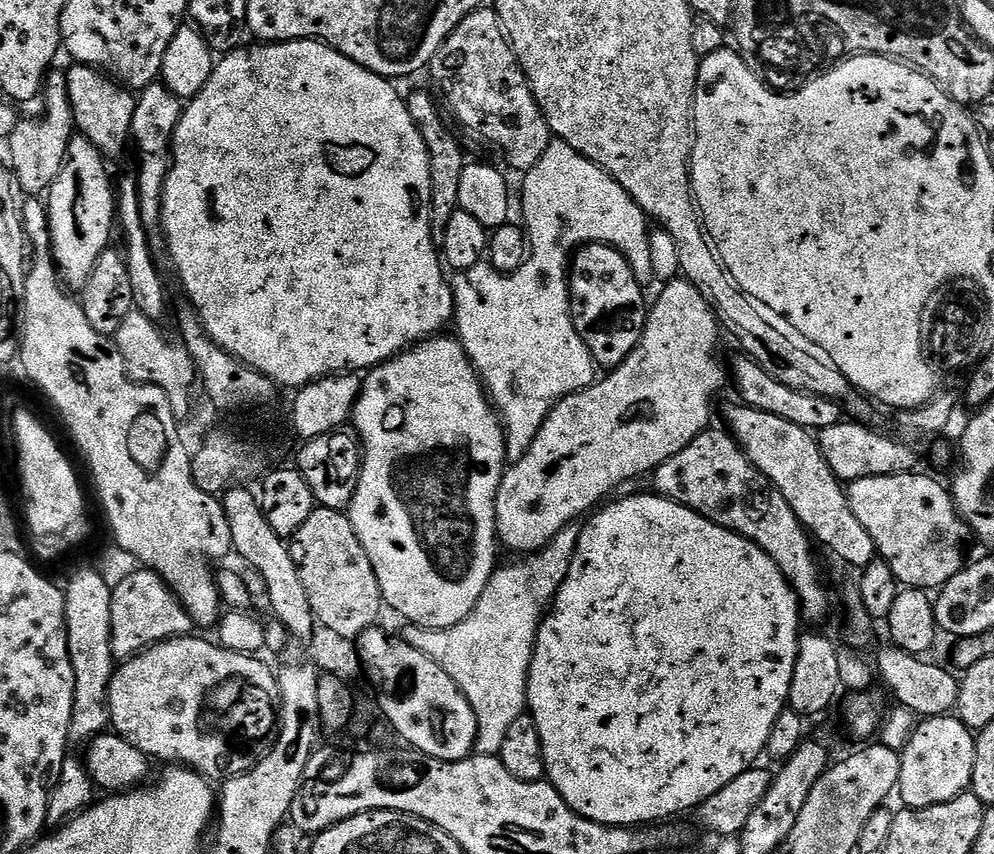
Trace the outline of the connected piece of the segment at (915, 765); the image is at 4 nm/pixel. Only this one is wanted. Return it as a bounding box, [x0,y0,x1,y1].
[898,716,976,809]

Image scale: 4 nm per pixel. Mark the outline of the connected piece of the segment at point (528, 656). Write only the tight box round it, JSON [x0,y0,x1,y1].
[403,523,580,756]

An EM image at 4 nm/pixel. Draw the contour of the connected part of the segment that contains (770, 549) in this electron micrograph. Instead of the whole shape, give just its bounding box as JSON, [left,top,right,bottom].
[651,431,828,620]

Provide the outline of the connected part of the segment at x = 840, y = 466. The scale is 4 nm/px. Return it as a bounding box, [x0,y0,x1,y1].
[818,422,917,482]

